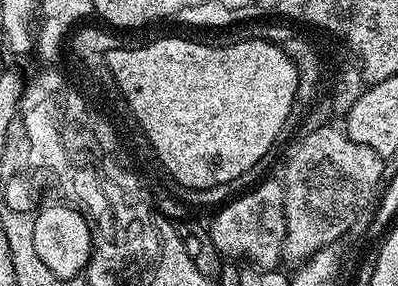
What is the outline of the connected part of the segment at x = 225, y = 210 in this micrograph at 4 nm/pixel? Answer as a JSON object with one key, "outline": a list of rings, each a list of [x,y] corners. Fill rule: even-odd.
{"outline":[[[261,181],[244,190],[239,196],[225,202],[215,211],[210,233],[218,252],[228,260],[253,258],[261,270],[274,270],[284,257],[286,216],[284,215],[284,188],[279,181]]]}

